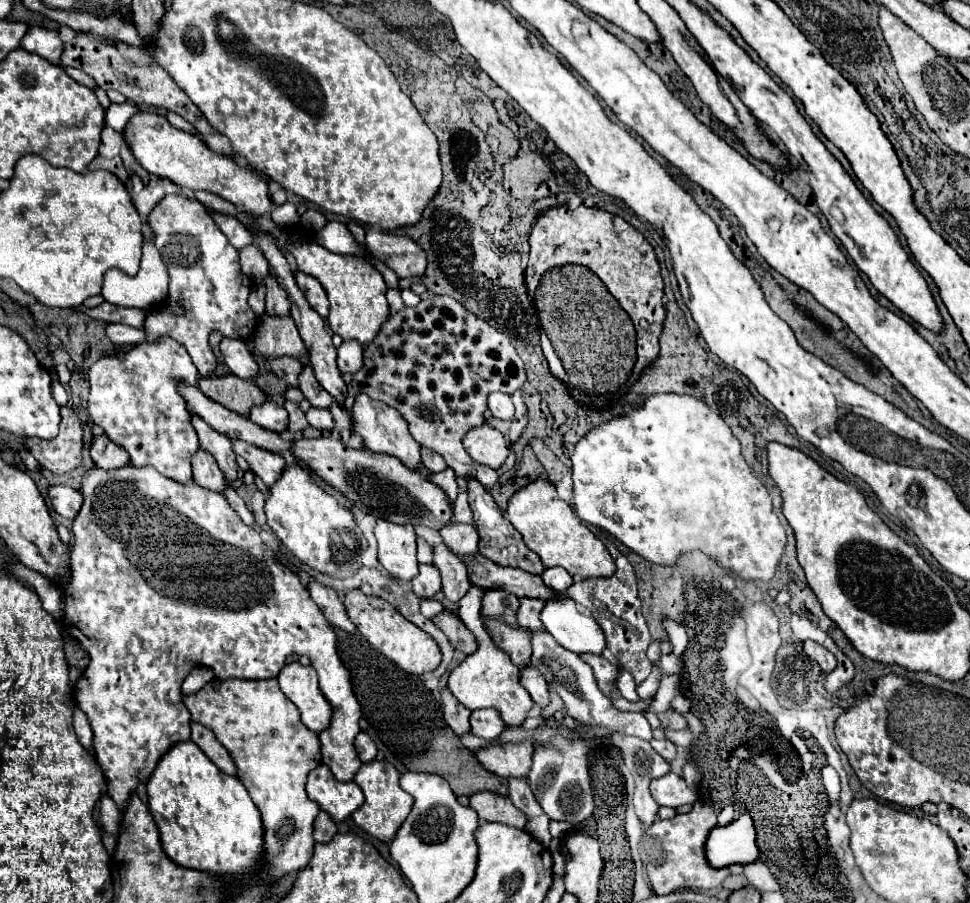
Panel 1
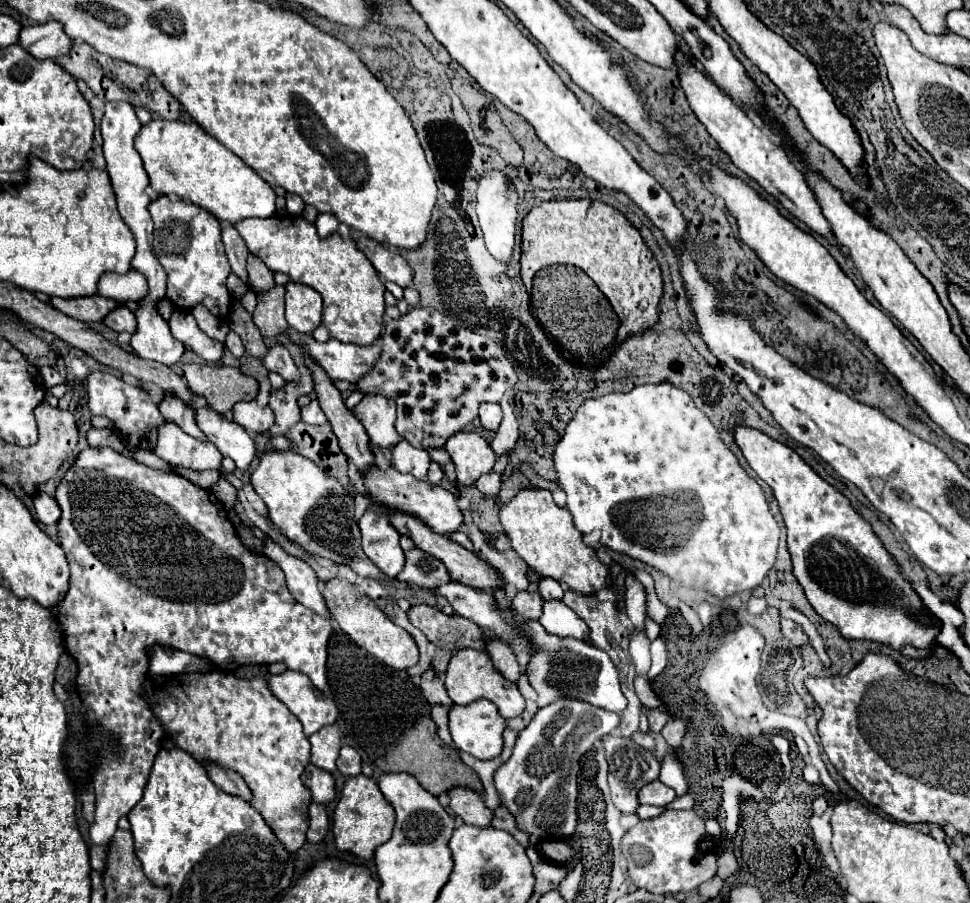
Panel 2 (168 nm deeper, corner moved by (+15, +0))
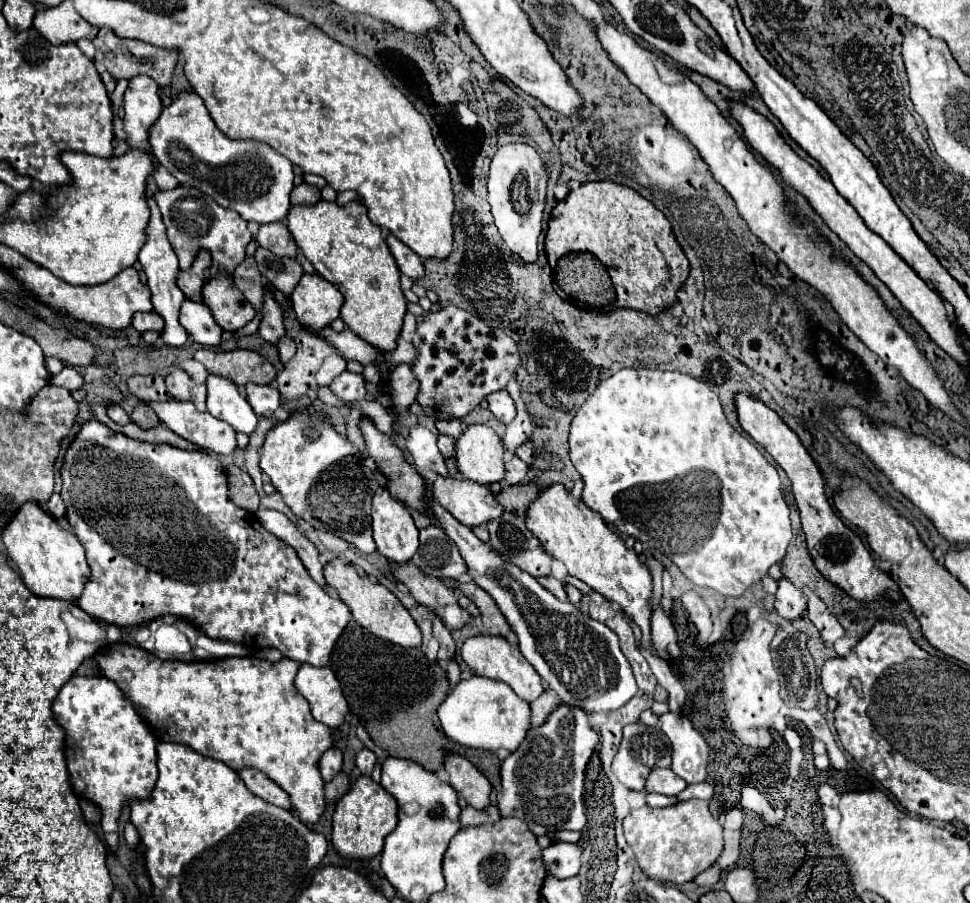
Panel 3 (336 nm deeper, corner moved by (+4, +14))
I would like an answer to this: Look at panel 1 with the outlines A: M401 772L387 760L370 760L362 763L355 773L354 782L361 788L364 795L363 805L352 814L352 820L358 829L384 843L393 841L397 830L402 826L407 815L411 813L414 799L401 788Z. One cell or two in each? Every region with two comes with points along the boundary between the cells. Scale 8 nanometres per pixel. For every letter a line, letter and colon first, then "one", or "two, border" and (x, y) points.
A: one

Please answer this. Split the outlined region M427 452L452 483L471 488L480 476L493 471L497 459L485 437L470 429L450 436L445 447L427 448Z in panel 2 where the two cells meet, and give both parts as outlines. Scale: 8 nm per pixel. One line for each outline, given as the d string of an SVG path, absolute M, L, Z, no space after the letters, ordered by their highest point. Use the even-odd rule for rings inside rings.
M470 429L456 432L445 447L455 466L456 485L474 488L480 476L493 471L496 454L480 433Z
M446 447L427 448L427 452L431 461L439 464L440 468L444 471L445 476L447 476L452 483L456 484L455 466L448 454L448 451L446 451Z

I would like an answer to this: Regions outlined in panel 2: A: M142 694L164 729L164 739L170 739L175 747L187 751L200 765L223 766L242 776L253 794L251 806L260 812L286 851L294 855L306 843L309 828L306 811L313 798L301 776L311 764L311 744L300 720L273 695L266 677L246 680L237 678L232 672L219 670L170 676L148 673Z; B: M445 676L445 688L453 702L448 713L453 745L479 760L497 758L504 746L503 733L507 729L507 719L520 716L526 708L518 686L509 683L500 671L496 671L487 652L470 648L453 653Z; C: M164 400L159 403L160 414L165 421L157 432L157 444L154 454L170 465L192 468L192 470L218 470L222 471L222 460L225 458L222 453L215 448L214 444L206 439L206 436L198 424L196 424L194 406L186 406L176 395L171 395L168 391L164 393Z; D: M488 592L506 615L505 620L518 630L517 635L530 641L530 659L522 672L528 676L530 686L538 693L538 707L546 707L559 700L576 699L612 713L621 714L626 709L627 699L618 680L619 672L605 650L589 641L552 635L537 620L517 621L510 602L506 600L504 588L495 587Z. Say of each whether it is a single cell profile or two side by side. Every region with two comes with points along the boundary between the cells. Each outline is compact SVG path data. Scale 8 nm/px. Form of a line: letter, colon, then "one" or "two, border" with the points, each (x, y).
A: one
B: two, border (453, 703), (465, 704), (479, 698), (489, 699), (506, 719)
C: two, border (165, 420), (168, 419), (175, 422), (197, 439), (206, 440)
D: one

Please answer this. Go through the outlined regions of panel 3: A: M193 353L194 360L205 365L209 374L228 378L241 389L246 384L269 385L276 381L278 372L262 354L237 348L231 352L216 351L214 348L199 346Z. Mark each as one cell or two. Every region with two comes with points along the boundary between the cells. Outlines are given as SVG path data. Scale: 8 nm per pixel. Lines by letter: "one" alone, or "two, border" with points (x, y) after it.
A: one

